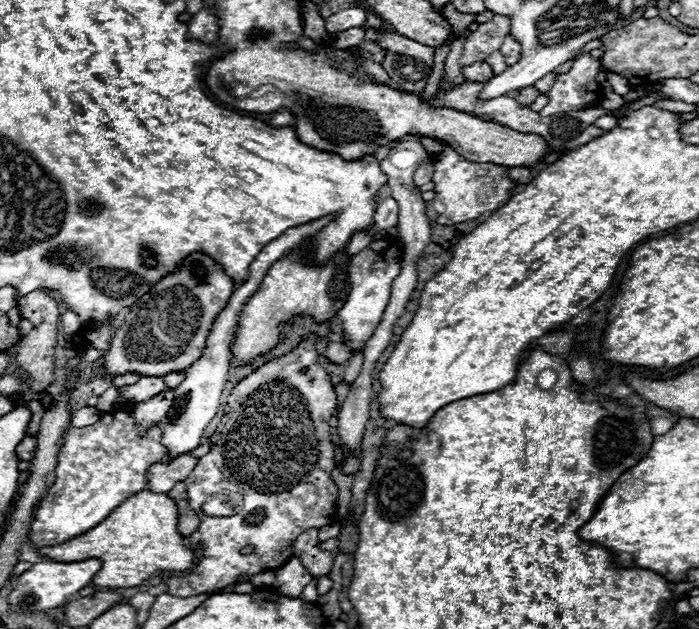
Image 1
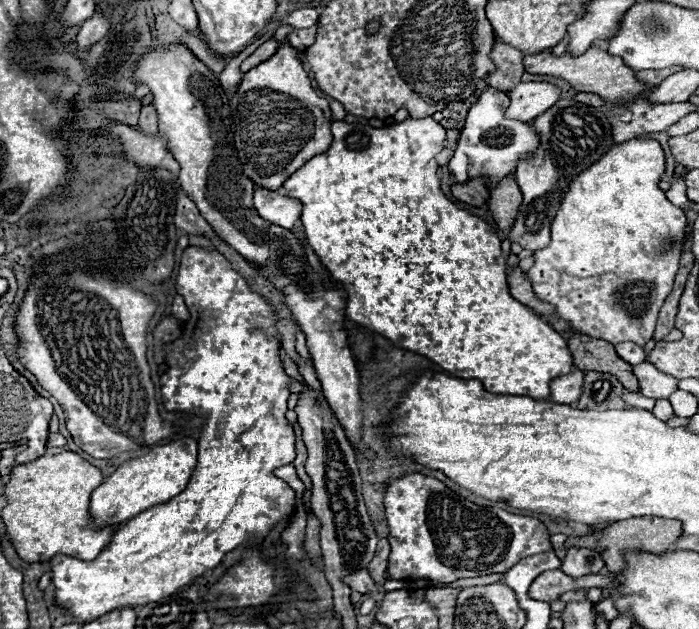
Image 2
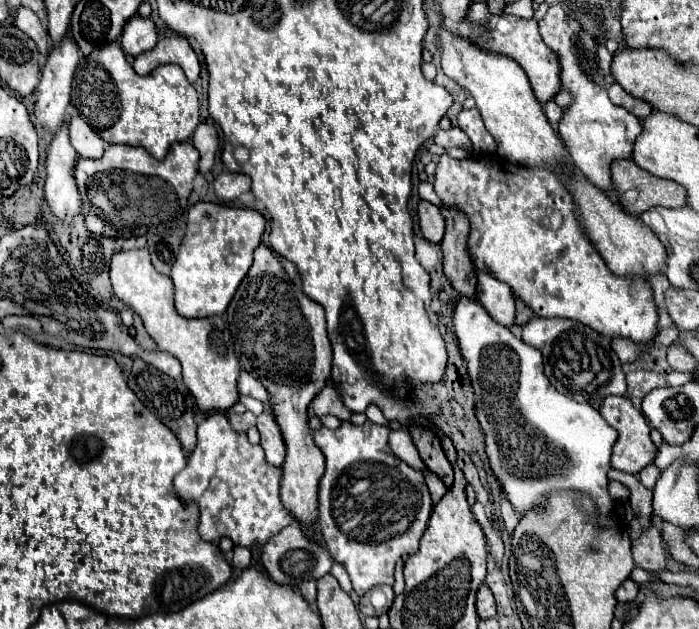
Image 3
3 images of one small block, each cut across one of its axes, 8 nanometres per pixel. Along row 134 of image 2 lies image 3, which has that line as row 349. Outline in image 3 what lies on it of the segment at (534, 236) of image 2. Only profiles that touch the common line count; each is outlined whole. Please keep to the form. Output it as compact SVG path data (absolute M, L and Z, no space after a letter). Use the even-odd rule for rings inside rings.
M534 316L528 324L522 326L522 340L542 352L544 374L558 392L580 402L600 402L610 394L626 394L622 364L610 348L610 340L606 336L600 336L592 328L574 320ZM594 378L596 384L592 384Z

